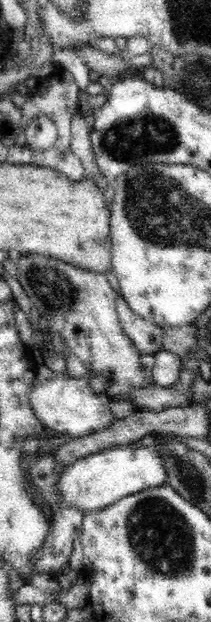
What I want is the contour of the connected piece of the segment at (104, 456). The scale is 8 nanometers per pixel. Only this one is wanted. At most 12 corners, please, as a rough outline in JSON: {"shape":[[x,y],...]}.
{"shape":[[114,446],[67,466],[62,496],[84,511],[164,486],[156,448]]}

